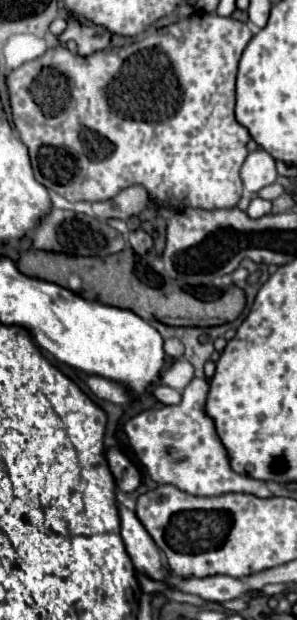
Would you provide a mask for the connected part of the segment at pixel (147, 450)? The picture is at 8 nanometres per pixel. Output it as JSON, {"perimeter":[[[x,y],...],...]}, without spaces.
{"perimeter":[[[192,378],[182,390],[180,404],[148,408],[124,424],[124,432],[140,464],[156,484],[172,484],[192,496],[210,498],[228,492],[244,492],[258,498],[270,498],[272,492],[266,482],[240,476],[230,468],[228,454],[218,440],[214,422],[204,412],[206,396],[208,382],[204,378]]]}

